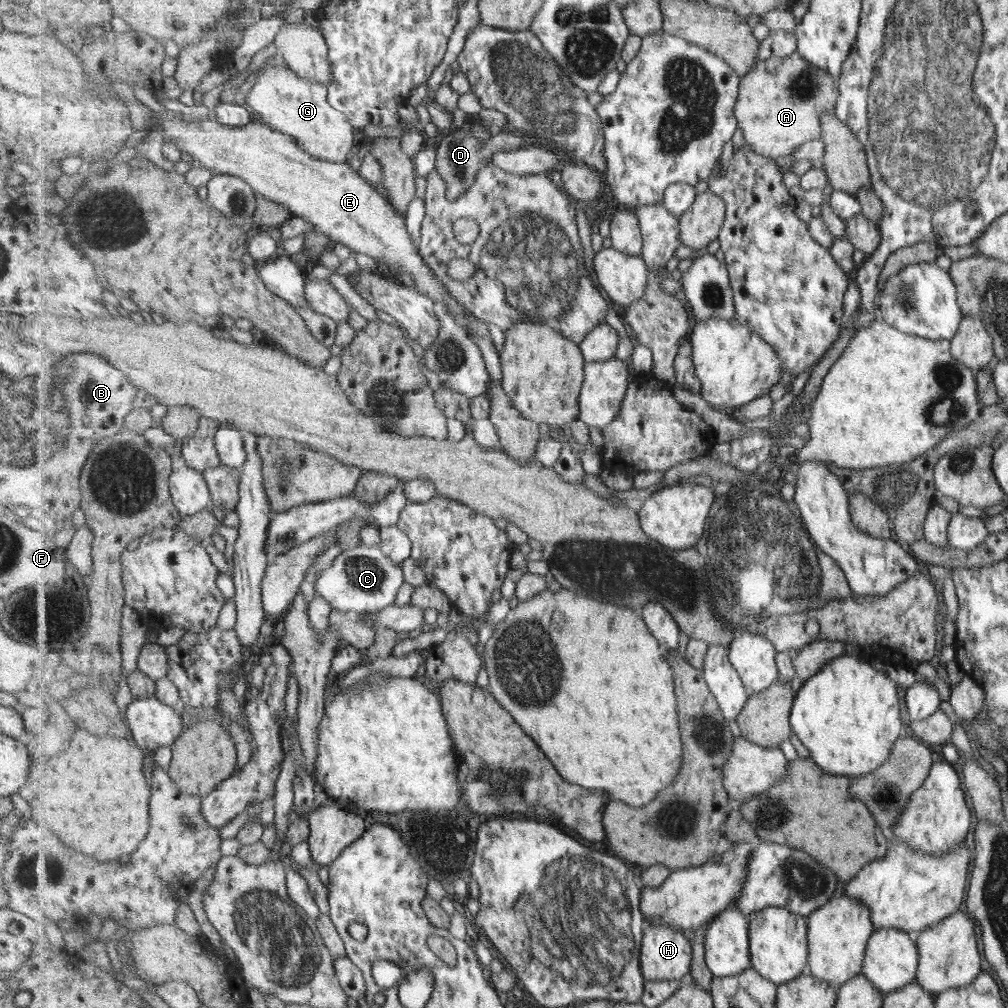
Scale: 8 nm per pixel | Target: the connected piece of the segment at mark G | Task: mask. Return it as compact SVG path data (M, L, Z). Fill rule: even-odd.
M265 65L257 73L254 85L245 96L254 116L272 130L293 136L311 156L324 161L345 163L355 142L356 129L348 116L328 100L328 86L303 78L289 66Z

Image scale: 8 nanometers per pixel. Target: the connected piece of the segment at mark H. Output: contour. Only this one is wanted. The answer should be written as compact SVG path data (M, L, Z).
M656 922L645 931L645 940L641 946L641 968L647 981L682 982L689 978L693 946L685 932L670 924Z

